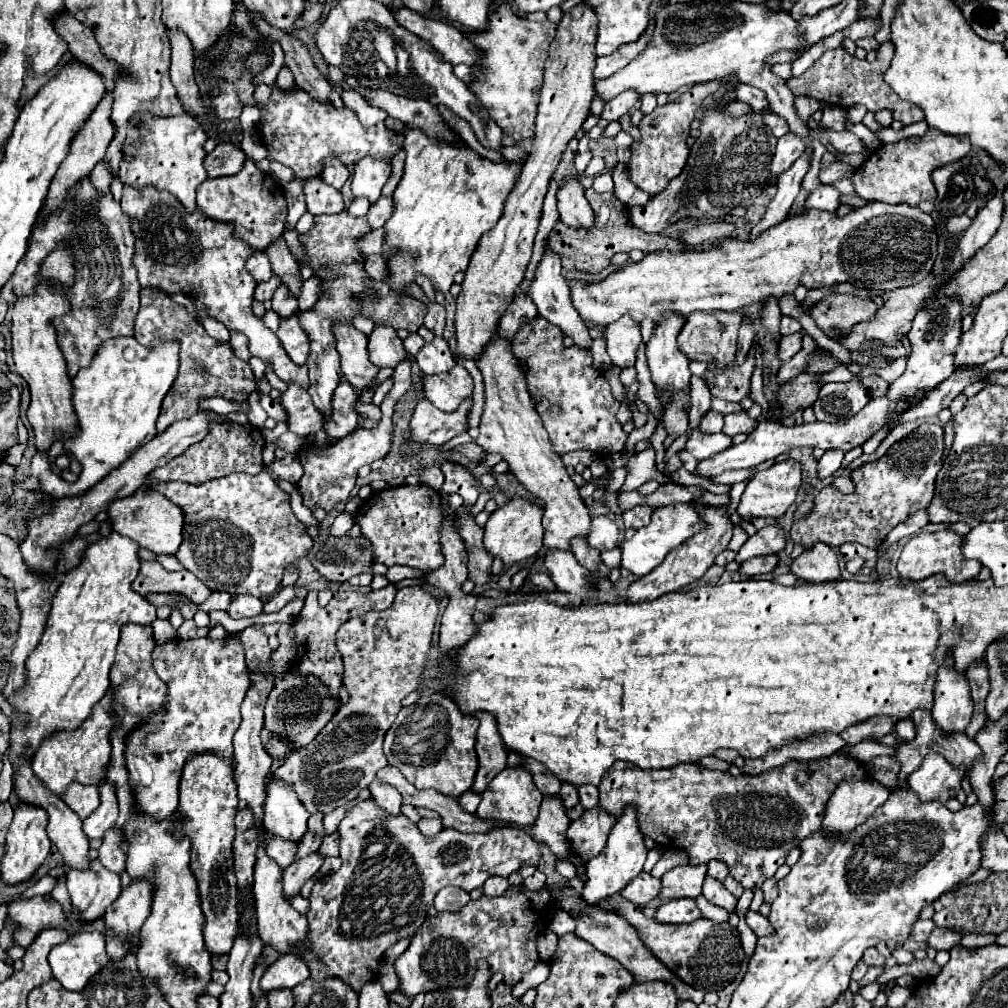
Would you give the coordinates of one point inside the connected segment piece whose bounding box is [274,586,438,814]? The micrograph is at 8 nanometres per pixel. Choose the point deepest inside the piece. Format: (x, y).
(384, 652)

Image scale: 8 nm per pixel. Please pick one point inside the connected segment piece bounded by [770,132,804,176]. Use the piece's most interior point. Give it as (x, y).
(789, 147)

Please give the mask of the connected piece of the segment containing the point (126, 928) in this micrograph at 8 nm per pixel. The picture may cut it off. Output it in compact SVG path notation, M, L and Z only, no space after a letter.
M138 878L122 888L118 900L106 908L106 948L110 960L122 960L130 952L130 934L140 930L150 914L154 884Z

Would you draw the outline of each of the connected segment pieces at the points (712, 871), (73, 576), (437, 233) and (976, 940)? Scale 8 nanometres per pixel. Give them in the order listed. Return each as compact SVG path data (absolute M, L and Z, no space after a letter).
M712 860L708 864L708 876L712 876L712 878L716 878L716 880L722 882L728 876L728 868L720 860Z
M112 532L108 538L100 538L98 542L90 544L86 556L78 568L68 572L52 600L50 618L46 630L26 660L26 680L24 686L18 688L8 696L12 706L12 728L10 728L10 754L8 760L12 762L14 772L20 768L22 762L32 760L40 744L56 734L80 728L80 724L90 716L92 706L100 702L110 686L108 672L114 664L116 644L120 628L128 622L134 624L152 624L156 620L156 606L150 604L144 596L138 596L130 586L138 574L140 558L138 558L138 544L134 540Z
M404 124L404 150L406 150L406 168L404 176L394 192L394 214L386 222L386 240L384 244L390 248L396 248L396 252L386 258L390 268L390 288L398 294L404 292L404 286L416 280L418 274L424 274L432 280L436 288L440 288L444 294L454 284L456 272L466 272L468 262L476 250L476 244L484 232L494 228L498 218L502 216L504 200L512 192L522 162L492 162L486 158L480 158L468 144L456 140L456 142L444 142L430 138L422 128Z
M964 934L960 944L966 946L966 948L974 948L974 946L986 946L986 944L992 944L994 942L994 934Z

